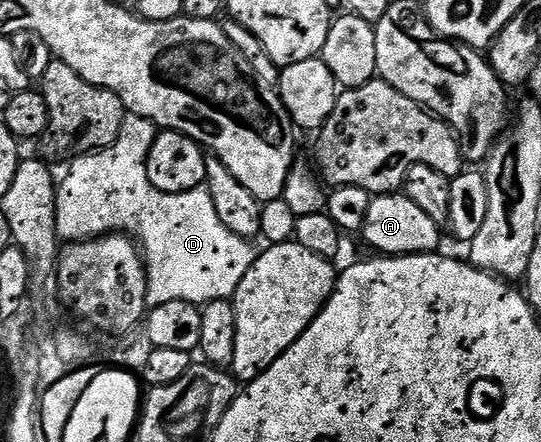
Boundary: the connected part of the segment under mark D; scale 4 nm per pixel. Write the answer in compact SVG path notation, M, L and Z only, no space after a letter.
M127 113L123 117L121 133L117 137L117 141L113 141L113 145L103 148L102 151L92 151L70 160L71 168L68 169L67 176L63 180L61 178L58 180L55 193L56 233L58 238L64 244L68 244L82 243L84 239L97 239L100 235L109 235L112 233L126 233L131 237L137 236L137 243L141 248L143 262L147 268L148 308L165 305L169 301L185 301L186 303L202 305L204 303L212 303L218 299L230 300L235 294L237 285L241 285L241 277L245 277L245 273L249 273L249 269L255 264L256 248L251 248L252 244L248 240L237 237L237 233L229 233L229 229L225 229L225 225L221 225L221 217L217 217L217 209L213 209L213 197L207 191L206 186L201 186L185 193L170 195L164 191L159 191L151 184L149 173L147 172L147 158L149 157L149 149L153 145L156 134L157 128L154 123L149 122L145 117L141 117L140 115Z

